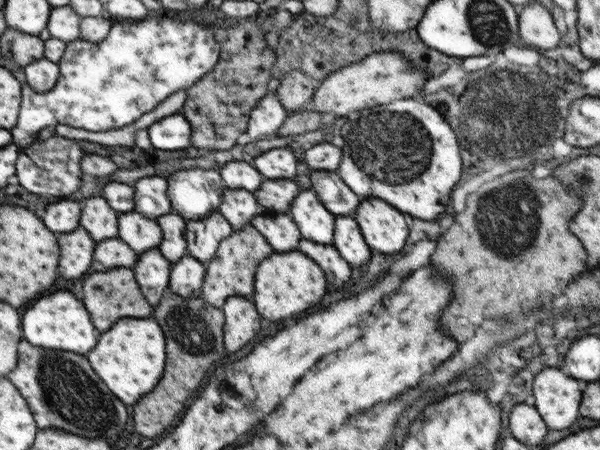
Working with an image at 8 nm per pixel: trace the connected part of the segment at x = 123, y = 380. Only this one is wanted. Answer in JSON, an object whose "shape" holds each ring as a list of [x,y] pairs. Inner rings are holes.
{"shape":[[[123,318],[111,330],[99,336],[95,350],[87,354],[93,370],[109,386],[109,390],[125,404],[135,404],[143,394],[151,392],[165,370],[165,336],[151,318]]]}

